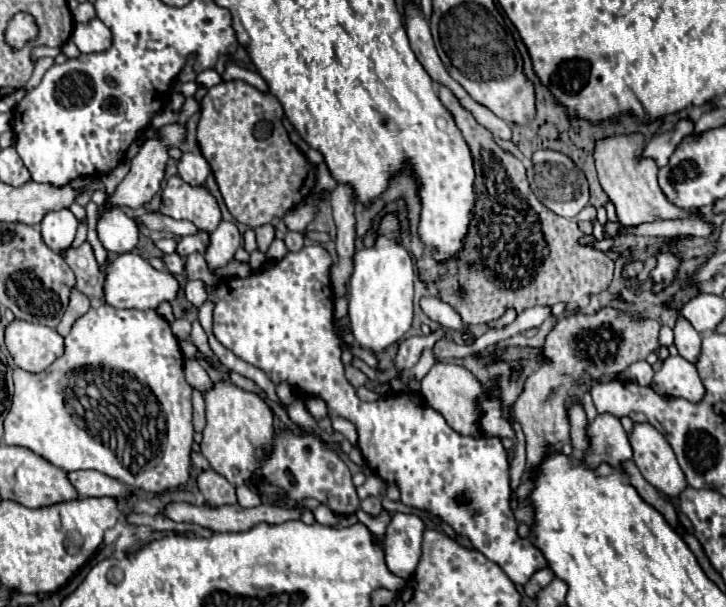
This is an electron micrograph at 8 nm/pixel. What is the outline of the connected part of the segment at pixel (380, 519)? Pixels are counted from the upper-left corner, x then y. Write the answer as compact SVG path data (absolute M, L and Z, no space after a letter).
M357 510L355 512L357 514L357 518L373 532L373 536L377 538L377 542L381 542L381 536L385 534L385 530L387 530L387 524L389 524L389 520L391 520L391 516L389 516L389 512L387 510L383 510L381 514L377 514L377 516L371 516L371 514L367 514L365 510Z

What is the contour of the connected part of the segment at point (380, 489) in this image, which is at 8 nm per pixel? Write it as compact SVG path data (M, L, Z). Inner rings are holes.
M371 474L371 476L365 480L365 484L357 488L357 495L361 500L367 498L367 496L381 496L381 494L385 492L385 488L387 488L387 486L383 484L383 480L381 480L379 476Z

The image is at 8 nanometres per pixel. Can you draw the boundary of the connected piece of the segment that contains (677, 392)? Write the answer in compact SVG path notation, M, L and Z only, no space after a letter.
M669 356L663 362L663 368L655 374L651 388L663 396L677 396L689 402L699 402L705 394L705 386L699 380L695 364L681 356Z

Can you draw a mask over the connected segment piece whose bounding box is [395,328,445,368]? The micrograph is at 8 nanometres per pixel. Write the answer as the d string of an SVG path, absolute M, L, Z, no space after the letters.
M437 328L437 330L433 330L427 336L411 336L411 338L403 340L399 344L399 348L397 348L395 366L401 368L401 366L413 366L413 364L417 364L423 348L431 348L437 340L443 340L443 338L445 338L445 330Z

